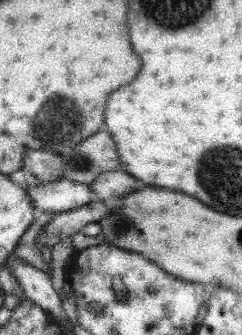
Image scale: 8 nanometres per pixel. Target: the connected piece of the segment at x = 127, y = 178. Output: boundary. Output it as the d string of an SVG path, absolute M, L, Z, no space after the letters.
M120 166L113 170L99 173L89 184L91 199L106 199L106 197L120 197L136 189L136 181Z

